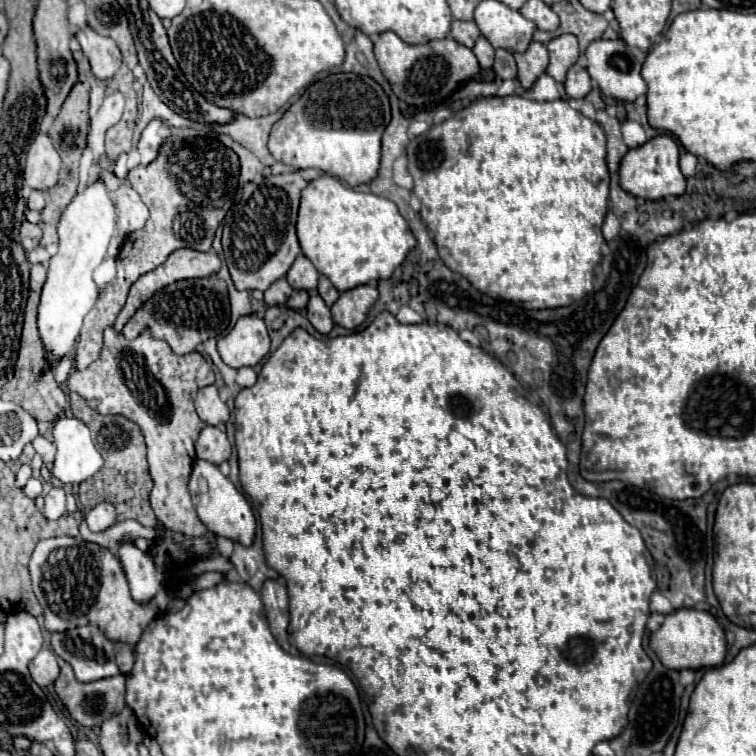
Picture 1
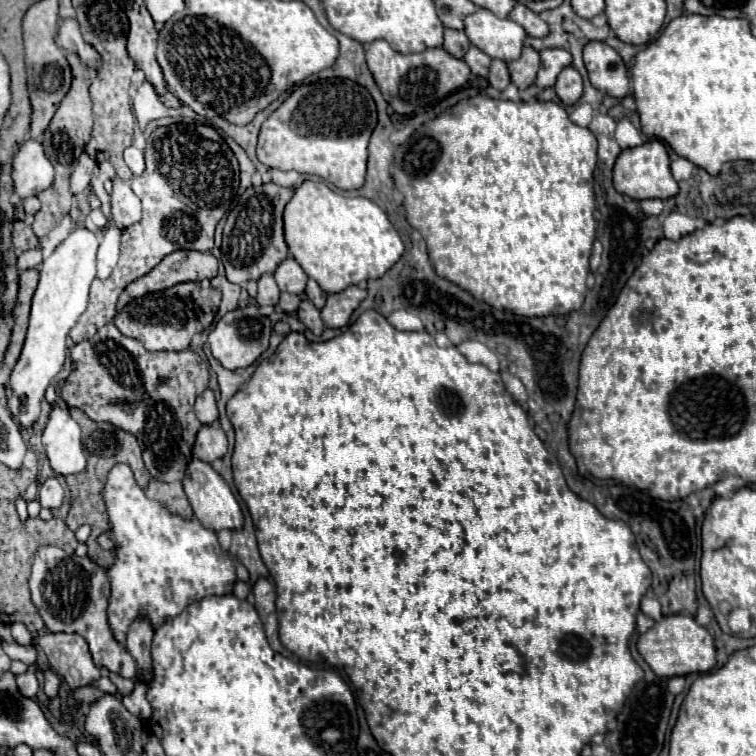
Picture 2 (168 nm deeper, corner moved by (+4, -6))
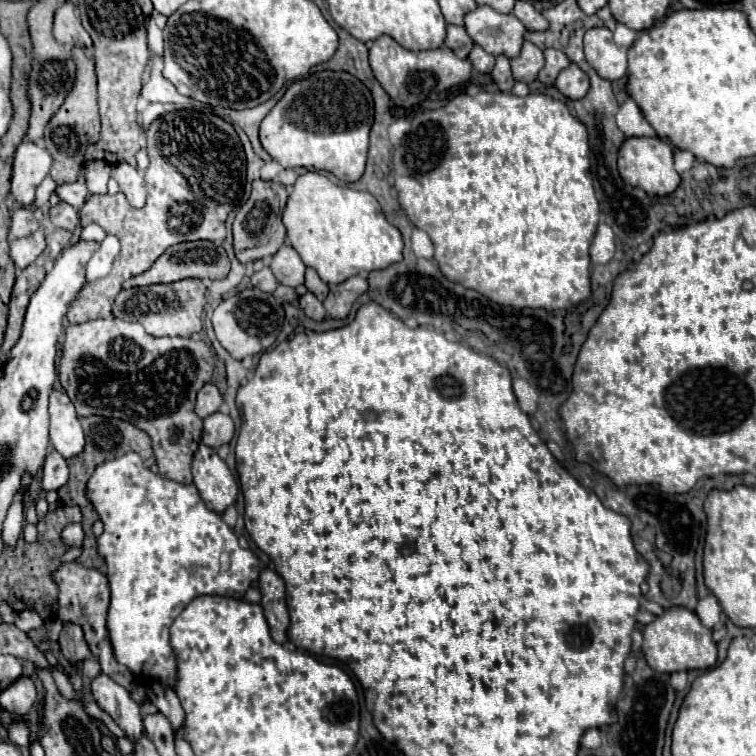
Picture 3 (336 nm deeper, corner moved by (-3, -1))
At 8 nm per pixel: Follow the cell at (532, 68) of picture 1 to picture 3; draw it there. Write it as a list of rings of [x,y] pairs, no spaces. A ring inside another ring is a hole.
[[[524,41],[522,53],[510,59],[510,65],[516,81],[532,83],[538,77],[538,71],[544,67],[544,53],[534,43]]]

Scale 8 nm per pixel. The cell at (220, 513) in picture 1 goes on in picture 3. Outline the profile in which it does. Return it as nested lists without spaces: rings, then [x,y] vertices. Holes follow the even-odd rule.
[[[200,445],[192,461],[194,485],[206,507],[214,513],[224,513],[238,499],[238,483],[228,465],[212,447]]]

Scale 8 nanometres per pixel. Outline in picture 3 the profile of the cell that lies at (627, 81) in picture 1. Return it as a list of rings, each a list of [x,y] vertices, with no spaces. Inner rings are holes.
[[[606,27],[590,29],[584,35],[584,53],[586,61],[602,79],[616,81],[622,79],[628,71],[626,47],[618,47],[612,39],[612,31]]]

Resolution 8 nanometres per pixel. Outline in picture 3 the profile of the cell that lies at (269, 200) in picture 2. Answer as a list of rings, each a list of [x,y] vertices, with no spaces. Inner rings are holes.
[[[254,181],[250,199],[238,209],[234,219],[234,253],[236,259],[246,265],[258,259],[270,259],[282,245],[286,229],[282,225],[282,203],[286,201],[286,189],[272,181]]]

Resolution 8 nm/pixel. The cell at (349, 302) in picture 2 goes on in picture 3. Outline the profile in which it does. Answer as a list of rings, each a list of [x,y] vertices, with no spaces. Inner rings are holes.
[[[362,275],[346,279],[344,283],[330,285],[330,293],[324,299],[324,309],[334,319],[346,319],[356,299],[368,289],[368,281]]]

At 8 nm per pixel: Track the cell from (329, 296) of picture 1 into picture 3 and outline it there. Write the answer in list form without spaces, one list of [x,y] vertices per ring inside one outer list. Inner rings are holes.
[[[308,269],[308,271],[306,271],[306,283],[304,283],[304,285],[306,285],[308,291],[312,291],[320,301],[326,299],[326,295],[328,295],[328,285],[318,277],[318,273],[316,273],[314,269]]]

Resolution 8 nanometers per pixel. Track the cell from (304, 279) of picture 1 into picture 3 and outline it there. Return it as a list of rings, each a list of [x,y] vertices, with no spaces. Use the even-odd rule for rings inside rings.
[[[284,245],[280,247],[280,251],[272,257],[270,261],[270,269],[274,271],[276,279],[282,285],[288,287],[298,287],[304,283],[304,273],[306,273],[306,265],[302,263],[300,255],[296,253],[294,247]]]

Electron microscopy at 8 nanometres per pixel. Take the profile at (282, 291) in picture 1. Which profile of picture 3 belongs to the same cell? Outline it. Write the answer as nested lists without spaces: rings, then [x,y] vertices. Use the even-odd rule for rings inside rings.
[[[264,265],[262,271],[258,271],[258,273],[252,275],[252,285],[256,285],[260,291],[272,293],[272,291],[278,287],[278,281],[276,281],[272,269],[270,269],[268,265]]]

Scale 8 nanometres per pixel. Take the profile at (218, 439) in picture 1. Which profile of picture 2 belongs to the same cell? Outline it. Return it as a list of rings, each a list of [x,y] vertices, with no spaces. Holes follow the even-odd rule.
[[[203,426],[197,434],[197,442],[193,446],[193,456],[203,462],[213,462],[223,458],[227,452],[227,436],[219,426]]]

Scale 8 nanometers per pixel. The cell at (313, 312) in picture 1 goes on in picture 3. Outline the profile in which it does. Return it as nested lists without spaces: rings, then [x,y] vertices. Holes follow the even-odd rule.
[[[306,293],[306,295],[300,297],[300,309],[314,321],[322,321],[326,317],[324,305],[312,293]]]

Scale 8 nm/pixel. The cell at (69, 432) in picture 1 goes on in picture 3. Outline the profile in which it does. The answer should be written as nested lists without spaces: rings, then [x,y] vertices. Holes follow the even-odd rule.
[[[58,389],[50,393],[50,443],[64,459],[72,459],[84,451],[80,419],[68,395]]]

